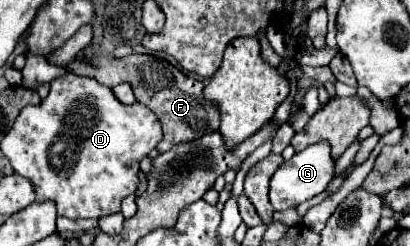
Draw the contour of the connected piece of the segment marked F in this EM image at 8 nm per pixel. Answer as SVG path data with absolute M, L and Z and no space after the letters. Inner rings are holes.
M90 45L84 55L80 55L74 63L68 65L68 69L76 75L94 77L108 87L116 87L122 81L132 83L136 101L148 105L162 121L164 141L158 145L158 151L168 151L182 141L194 141L198 137L204 137L206 133L218 131L220 127L218 105L204 99L204 93L202 93L204 83L176 69L166 59L160 59L154 55L140 55L140 53L132 53L128 57L116 59L104 47Z

